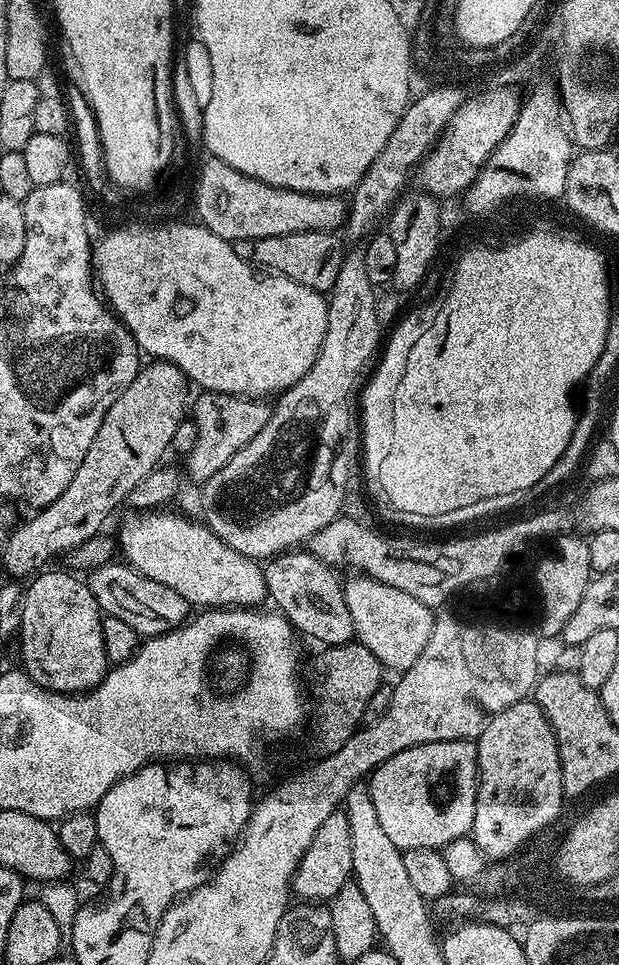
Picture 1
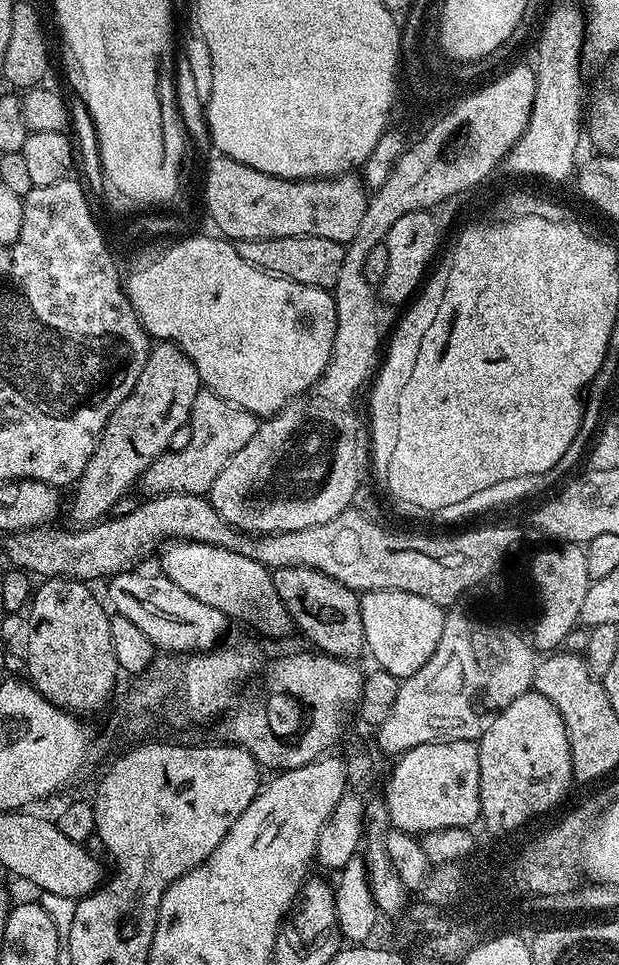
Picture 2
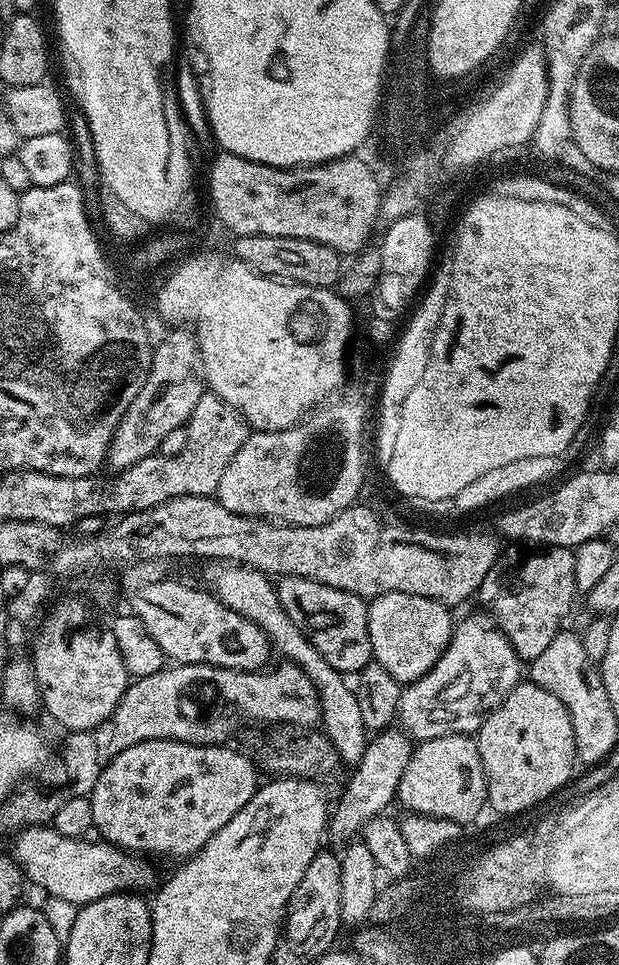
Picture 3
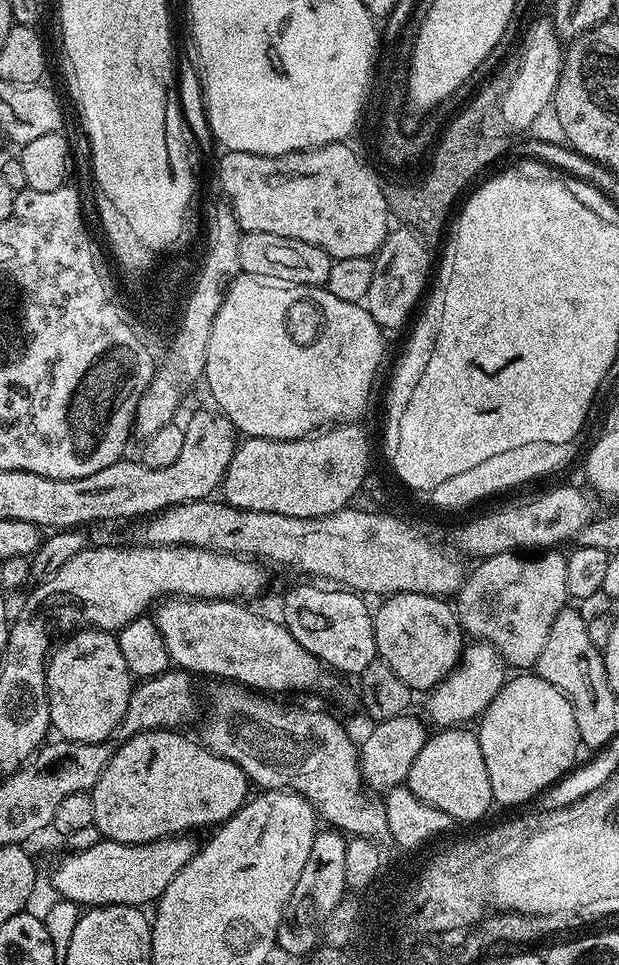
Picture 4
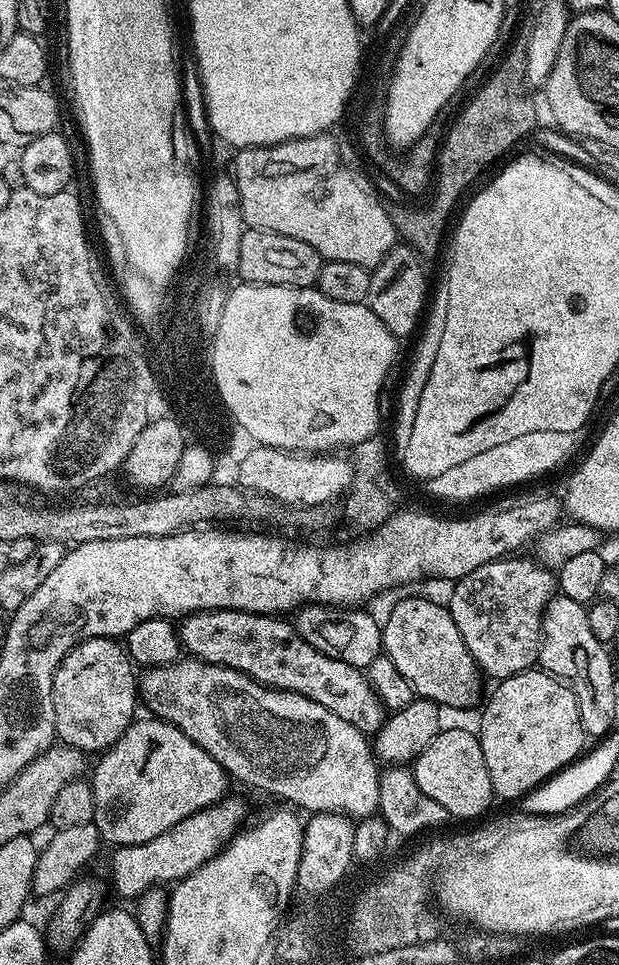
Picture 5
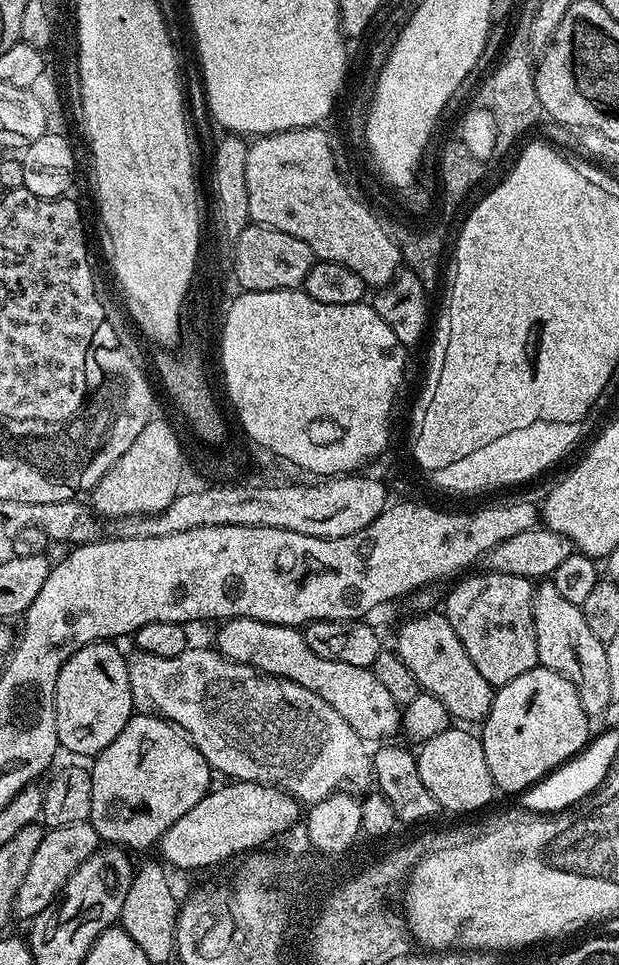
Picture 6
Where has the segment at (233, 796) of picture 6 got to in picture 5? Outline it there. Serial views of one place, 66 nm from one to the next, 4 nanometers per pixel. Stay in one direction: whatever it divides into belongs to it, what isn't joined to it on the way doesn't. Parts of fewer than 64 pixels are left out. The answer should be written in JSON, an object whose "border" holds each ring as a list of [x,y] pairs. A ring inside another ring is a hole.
{"border":[[[225,798],[182,818],[182,822],[170,826],[170,830],[162,830],[158,838],[150,838],[150,842],[117,847],[112,856],[113,890],[132,902],[154,886],[175,885],[220,853],[228,841],[241,831],[245,823],[243,820],[243,802]]]}

